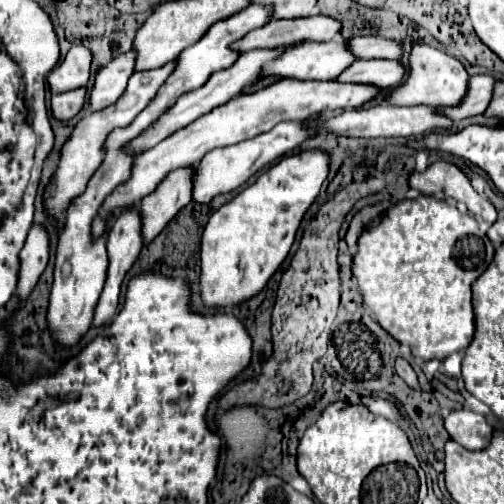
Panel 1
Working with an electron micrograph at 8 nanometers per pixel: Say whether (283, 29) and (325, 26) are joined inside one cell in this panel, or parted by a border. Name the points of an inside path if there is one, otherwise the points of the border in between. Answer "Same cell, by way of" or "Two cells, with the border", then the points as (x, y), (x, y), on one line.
Same cell, by way of (304, 30)

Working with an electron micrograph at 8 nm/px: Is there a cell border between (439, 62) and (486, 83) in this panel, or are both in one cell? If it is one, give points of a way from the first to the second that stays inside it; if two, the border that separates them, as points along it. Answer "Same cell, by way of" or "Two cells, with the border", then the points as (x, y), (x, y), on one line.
Two cells, with the border (440, 108), (461, 106), (461, 103), (465, 101), (466, 94), (468, 93), (469, 81), (472, 73)

